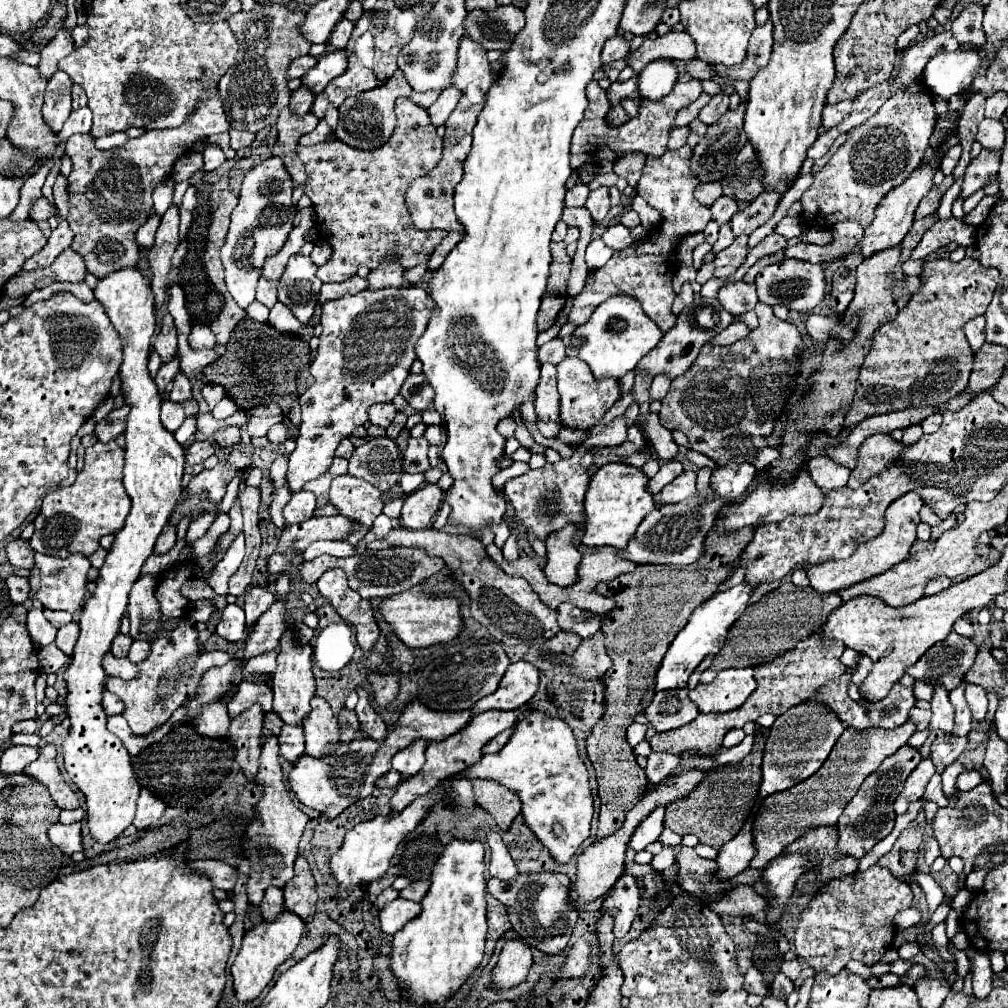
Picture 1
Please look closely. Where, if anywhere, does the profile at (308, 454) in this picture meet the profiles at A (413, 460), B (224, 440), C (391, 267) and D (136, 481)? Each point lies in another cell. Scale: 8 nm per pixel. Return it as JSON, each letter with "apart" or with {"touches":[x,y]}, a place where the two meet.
{"A":"apart","B":"apart","C":{"touches":[388,287]},"D":"apart"}

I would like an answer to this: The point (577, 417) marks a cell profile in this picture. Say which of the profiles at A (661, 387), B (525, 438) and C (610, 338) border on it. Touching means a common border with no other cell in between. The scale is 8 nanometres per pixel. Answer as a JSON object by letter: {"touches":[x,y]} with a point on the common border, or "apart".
{"A":"apart","B":"apart","C":{"touches":[591,370]}}

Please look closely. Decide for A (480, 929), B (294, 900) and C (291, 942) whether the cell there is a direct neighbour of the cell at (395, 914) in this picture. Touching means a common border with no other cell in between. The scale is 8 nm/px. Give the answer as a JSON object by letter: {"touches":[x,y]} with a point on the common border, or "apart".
{"A":{"touches":[409,920]},"B":"apart","C":"apart"}

